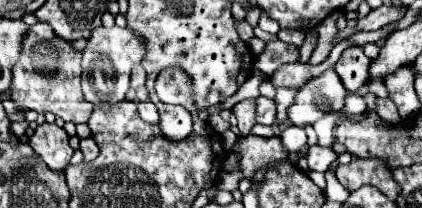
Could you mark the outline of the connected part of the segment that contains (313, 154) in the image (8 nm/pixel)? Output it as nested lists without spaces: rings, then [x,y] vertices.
[[[320,144],[308,146],[306,152],[306,162],[308,162],[308,170],[318,170],[318,172],[326,172],[328,166],[338,158],[338,154],[332,148],[324,148]]]

